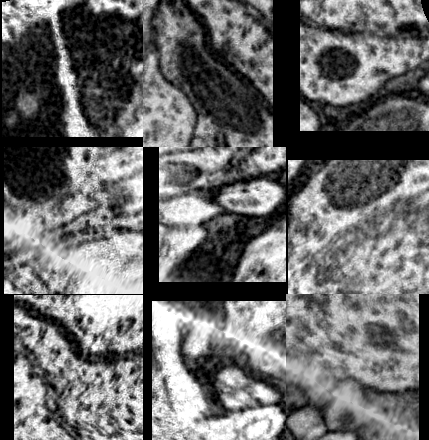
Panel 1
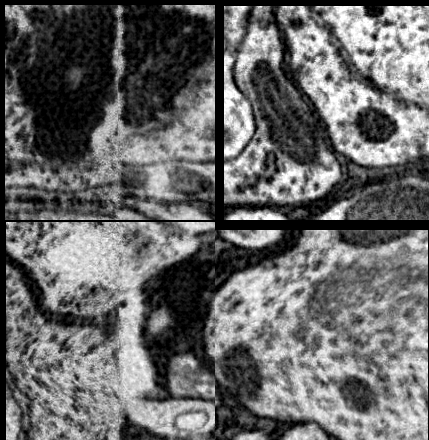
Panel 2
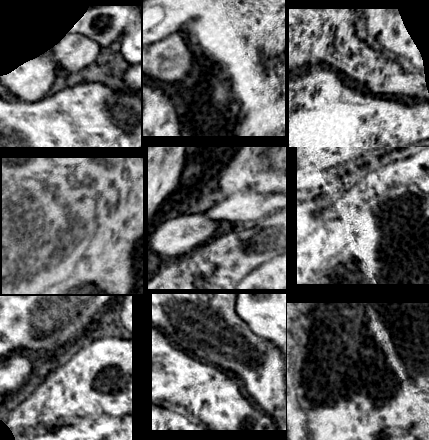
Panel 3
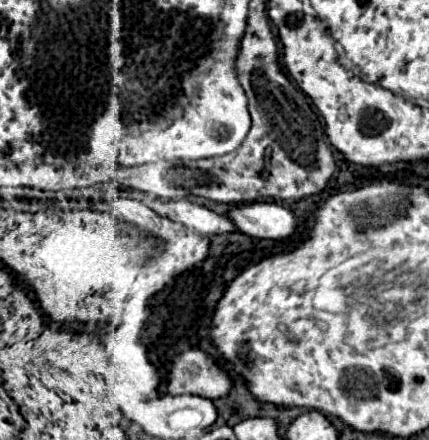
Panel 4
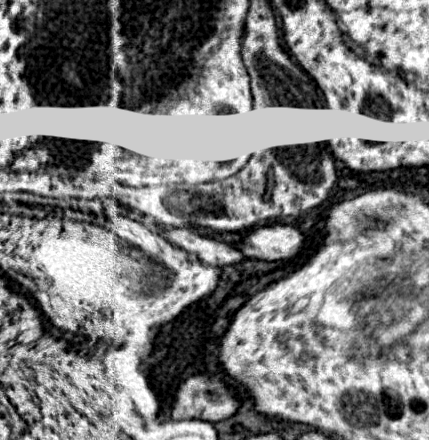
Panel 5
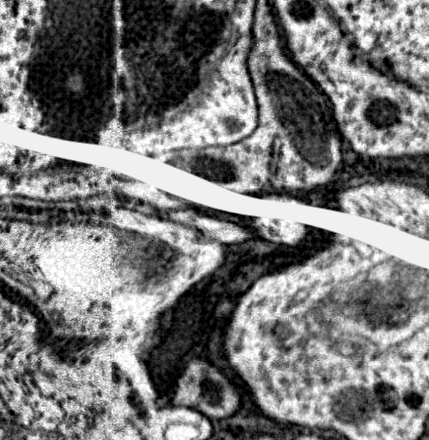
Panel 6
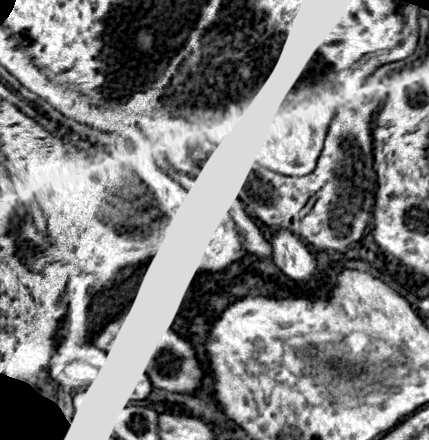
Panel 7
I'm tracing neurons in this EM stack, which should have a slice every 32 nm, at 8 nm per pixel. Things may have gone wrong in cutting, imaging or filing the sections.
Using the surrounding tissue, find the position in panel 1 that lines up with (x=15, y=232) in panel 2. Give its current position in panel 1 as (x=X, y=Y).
(x=30, y=289)

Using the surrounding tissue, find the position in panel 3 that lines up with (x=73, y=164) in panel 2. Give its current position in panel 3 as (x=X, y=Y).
(x=382, y=197)

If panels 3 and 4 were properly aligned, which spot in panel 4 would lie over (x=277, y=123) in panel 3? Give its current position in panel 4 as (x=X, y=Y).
(x=119, y=268)

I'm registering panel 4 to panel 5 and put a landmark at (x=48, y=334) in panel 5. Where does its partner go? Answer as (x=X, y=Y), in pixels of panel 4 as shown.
(x=48, y=331)

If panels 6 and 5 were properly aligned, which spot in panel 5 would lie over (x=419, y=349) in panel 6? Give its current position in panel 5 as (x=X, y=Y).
(x=424, y=348)

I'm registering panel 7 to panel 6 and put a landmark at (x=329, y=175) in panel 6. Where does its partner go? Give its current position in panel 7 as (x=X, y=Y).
(x=339, y=243)

